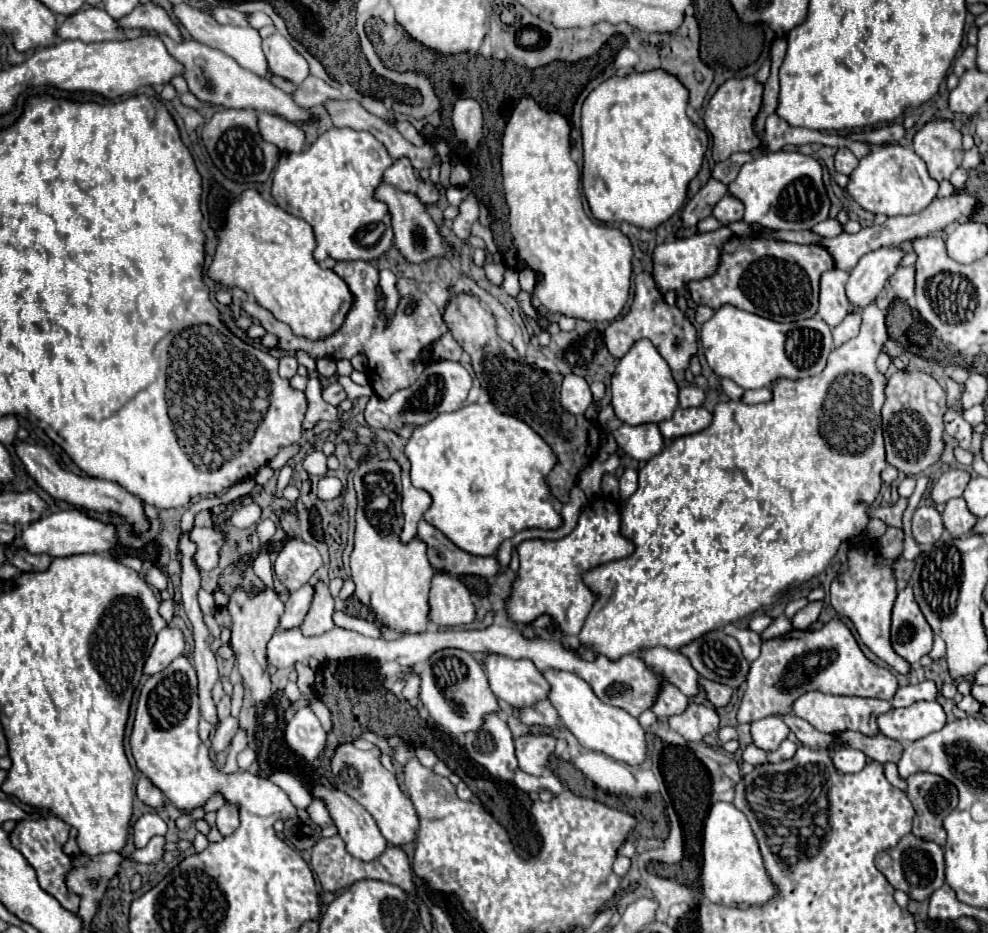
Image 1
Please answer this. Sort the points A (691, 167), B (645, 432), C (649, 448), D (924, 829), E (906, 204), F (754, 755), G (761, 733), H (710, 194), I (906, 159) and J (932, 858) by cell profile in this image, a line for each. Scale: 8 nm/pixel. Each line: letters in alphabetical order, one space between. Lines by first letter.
A
B C
D
E I
F
G
H
J

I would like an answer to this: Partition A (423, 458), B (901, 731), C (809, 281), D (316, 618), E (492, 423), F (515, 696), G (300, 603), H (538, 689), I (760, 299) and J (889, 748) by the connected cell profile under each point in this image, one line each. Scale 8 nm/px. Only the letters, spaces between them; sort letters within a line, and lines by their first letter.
A E
B
C I
D
F H
G
J

